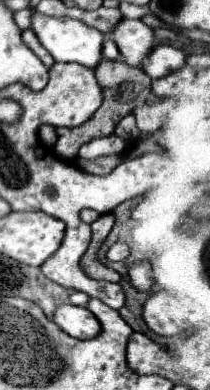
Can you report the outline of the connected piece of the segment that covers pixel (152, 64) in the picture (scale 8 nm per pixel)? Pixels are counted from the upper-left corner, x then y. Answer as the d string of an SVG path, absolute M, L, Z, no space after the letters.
M156 45L152 49L154 51L150 51L146 55L146 59L142 61L144 73L150 75L152 79L164 77L164 75L168 75L168 73L172 73L184 65L184 59L186 59L184 51L170 47L170 45Z

